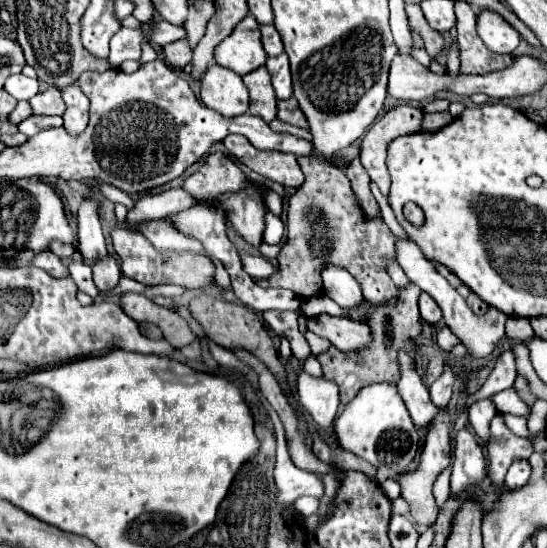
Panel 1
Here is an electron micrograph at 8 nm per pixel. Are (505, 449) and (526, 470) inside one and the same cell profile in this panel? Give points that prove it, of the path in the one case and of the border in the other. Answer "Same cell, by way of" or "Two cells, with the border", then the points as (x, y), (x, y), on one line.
Two cells, with the border (506, 491), (505, 478), (507, 472), (510, 470), (510, 467), (518, 459), (530, 460)

